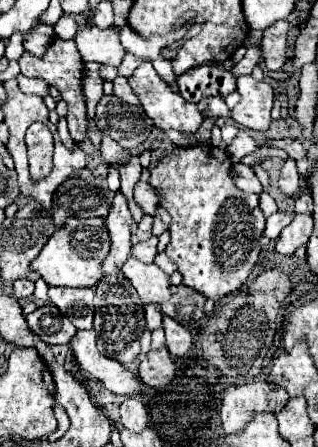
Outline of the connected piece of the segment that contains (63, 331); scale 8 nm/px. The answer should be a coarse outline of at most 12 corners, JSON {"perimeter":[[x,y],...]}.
{"perimeter":[[57,307],[27,315],[29,329],[47,345],[63,345],[77,329]]}

